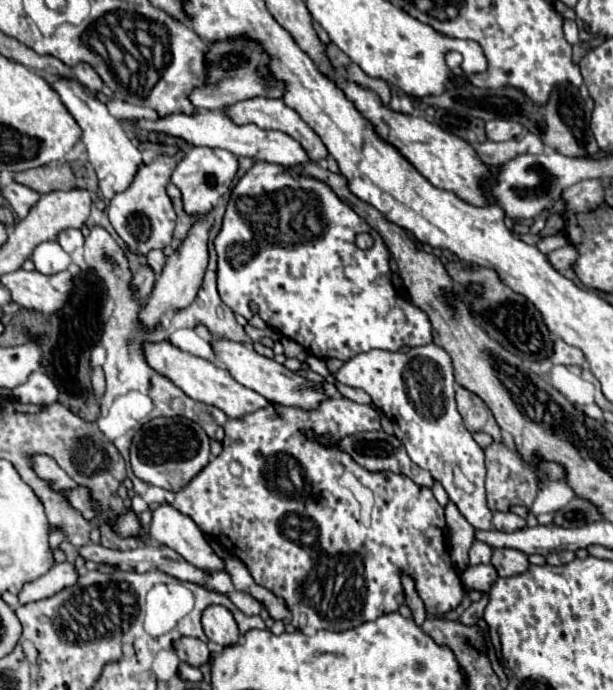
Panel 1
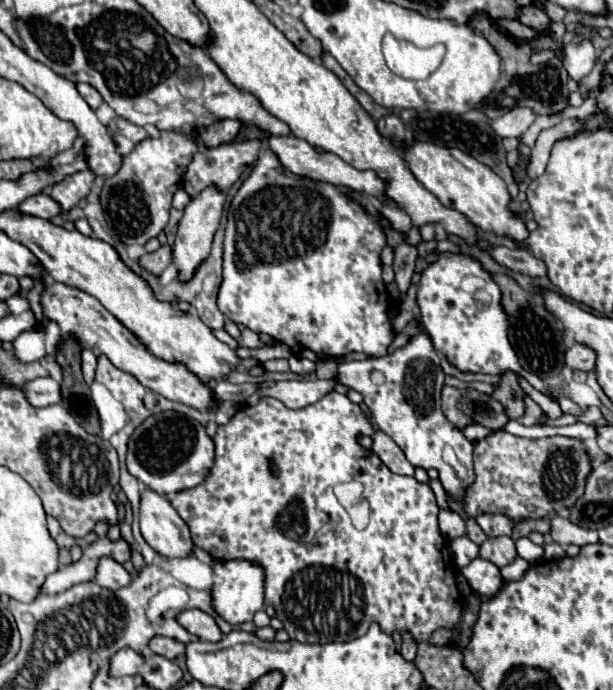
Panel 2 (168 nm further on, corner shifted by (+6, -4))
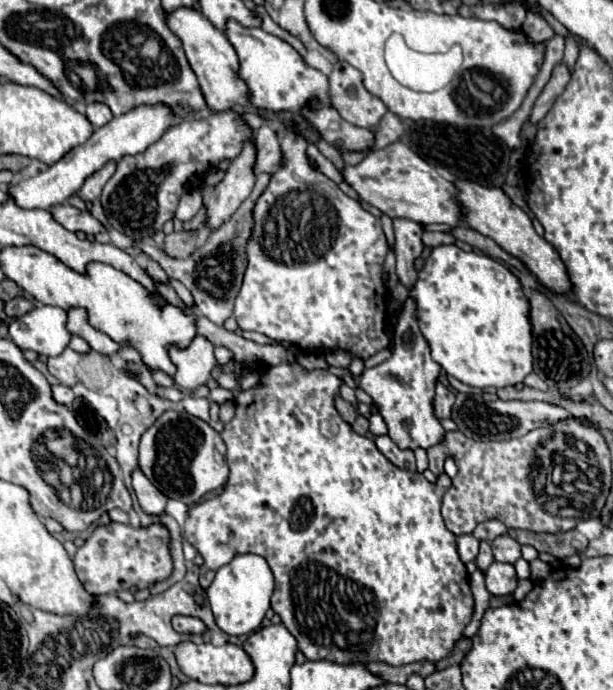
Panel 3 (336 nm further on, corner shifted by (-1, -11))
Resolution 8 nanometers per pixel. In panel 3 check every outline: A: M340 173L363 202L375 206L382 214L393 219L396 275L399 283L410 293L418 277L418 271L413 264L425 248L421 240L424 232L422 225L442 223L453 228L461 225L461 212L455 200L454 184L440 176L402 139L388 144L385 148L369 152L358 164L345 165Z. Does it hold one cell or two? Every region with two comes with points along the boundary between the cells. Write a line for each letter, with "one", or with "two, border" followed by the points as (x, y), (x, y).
A: two, border (393, 219), (402, 217), (422, 224)

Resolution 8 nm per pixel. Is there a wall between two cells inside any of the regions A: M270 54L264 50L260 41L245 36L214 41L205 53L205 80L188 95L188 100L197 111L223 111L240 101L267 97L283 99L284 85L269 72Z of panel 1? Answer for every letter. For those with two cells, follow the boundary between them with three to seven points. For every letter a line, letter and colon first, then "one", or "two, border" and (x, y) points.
A: one

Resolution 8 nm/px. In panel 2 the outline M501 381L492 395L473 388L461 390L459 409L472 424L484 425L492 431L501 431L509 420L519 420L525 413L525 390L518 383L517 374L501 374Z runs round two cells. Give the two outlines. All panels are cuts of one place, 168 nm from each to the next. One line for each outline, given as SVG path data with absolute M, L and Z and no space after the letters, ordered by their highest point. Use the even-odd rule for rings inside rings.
M513 371L501 374L501 378L491 397L504 405L505 413L508 414L509 420L519 420L525 414L525 390L520 387L517 374Z
M466 388L461 390L458 405L460 411L469 417L472 424L484 425L494 432L503 430L509 423L504 405L488 393Z

